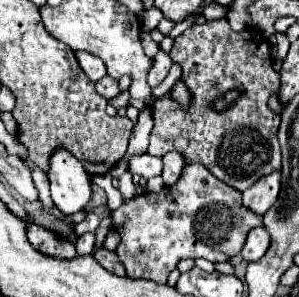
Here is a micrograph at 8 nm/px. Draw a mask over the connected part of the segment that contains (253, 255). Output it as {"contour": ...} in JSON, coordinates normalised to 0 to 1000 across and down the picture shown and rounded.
{"contour":[[[866,758],[833,778],[806,859],[819,879],[866,879],[893,838],[900,838],[900,778],[880,758]]]}

